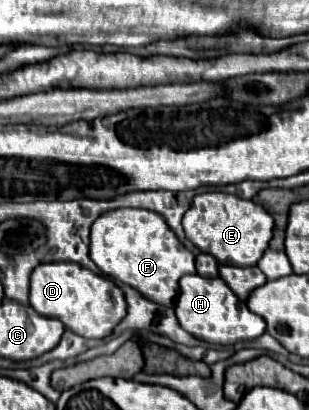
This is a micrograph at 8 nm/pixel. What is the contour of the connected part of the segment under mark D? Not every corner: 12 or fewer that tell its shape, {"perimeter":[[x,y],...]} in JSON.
{"perimeter":[[75,263],[31,273],[29,305],[85,339],[127,315],[123,291]]}

